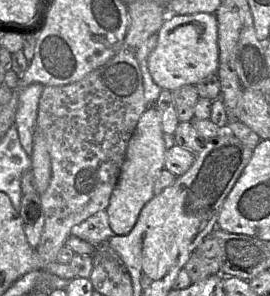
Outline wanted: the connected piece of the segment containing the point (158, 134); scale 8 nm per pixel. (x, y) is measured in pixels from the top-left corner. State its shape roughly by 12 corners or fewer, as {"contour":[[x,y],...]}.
{"contour":[[155,106],[141,115],[106,209],[118,236],[154,196],[166,147]]}

